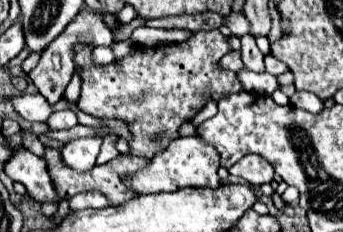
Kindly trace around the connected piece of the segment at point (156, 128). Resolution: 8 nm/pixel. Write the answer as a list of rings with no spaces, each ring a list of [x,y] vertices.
[[[221,30],[195,32],[185,42],[163,44],[157,48],[137,44],[131,56],[105,66],[93,62],[93,48],[95,46],[91,44],[75,44],[75,70],[81,76],[81,96],[77,106],[81,112],[95,118],[127,122],[131,132],[131,156],[151,158],[163,152],[171,140],[179,138],[179,128],[189,122],[209,98],[217,102],[223,96],[243,92],[237,74],[219,66],[219,60],[233,50],[229,38],[221,34]]]

